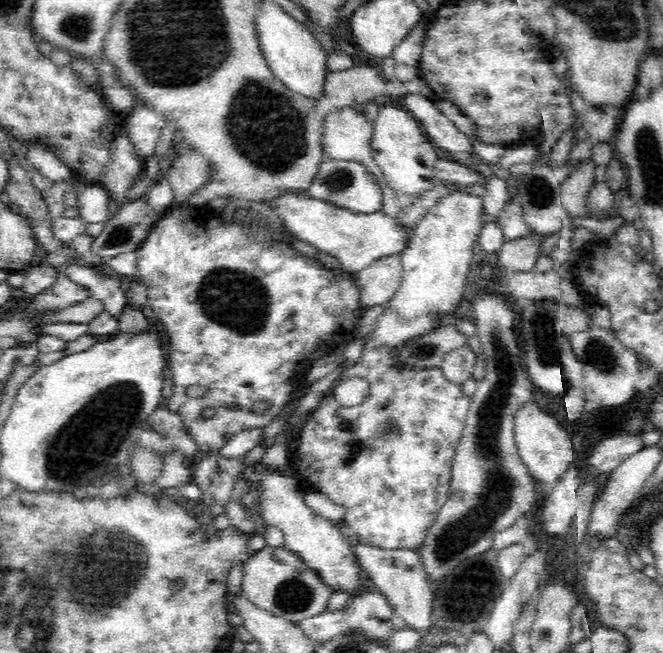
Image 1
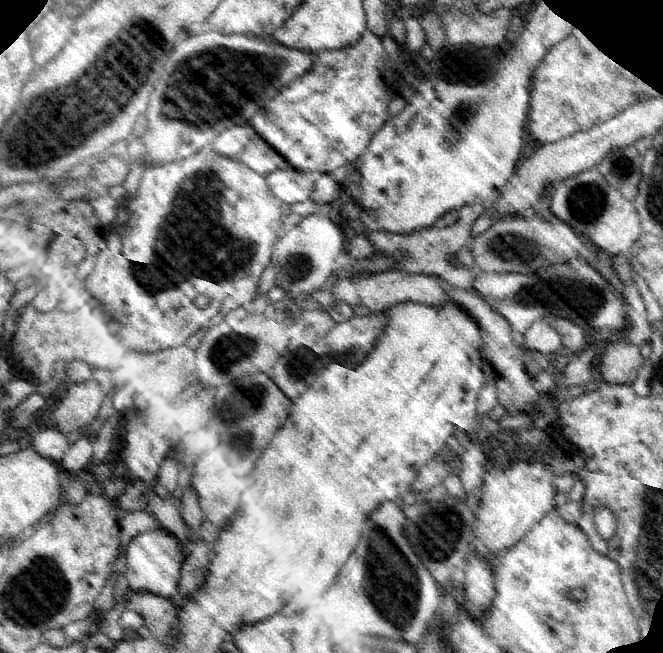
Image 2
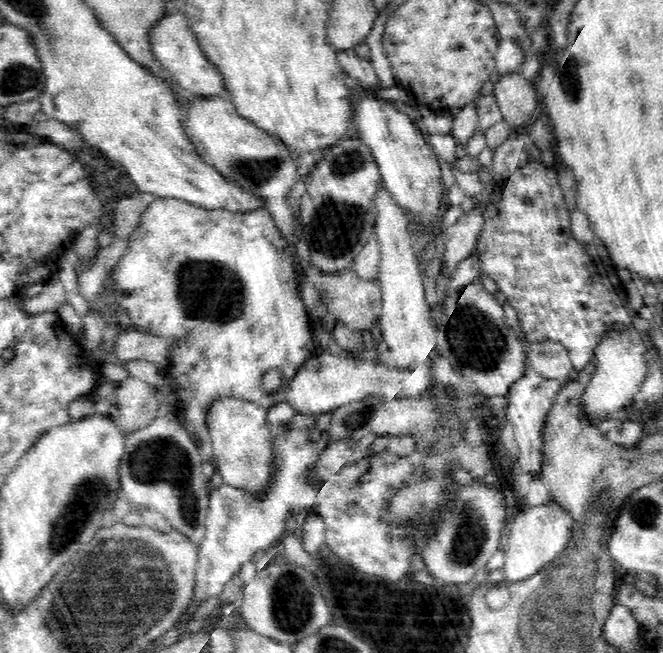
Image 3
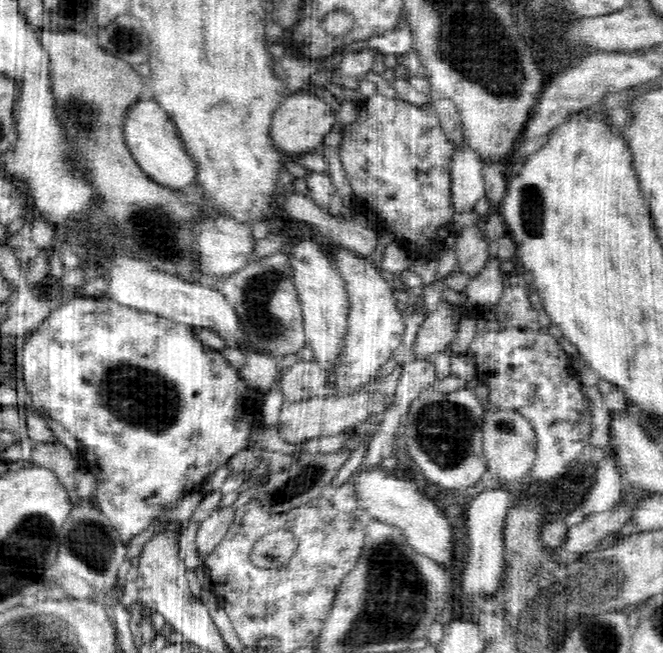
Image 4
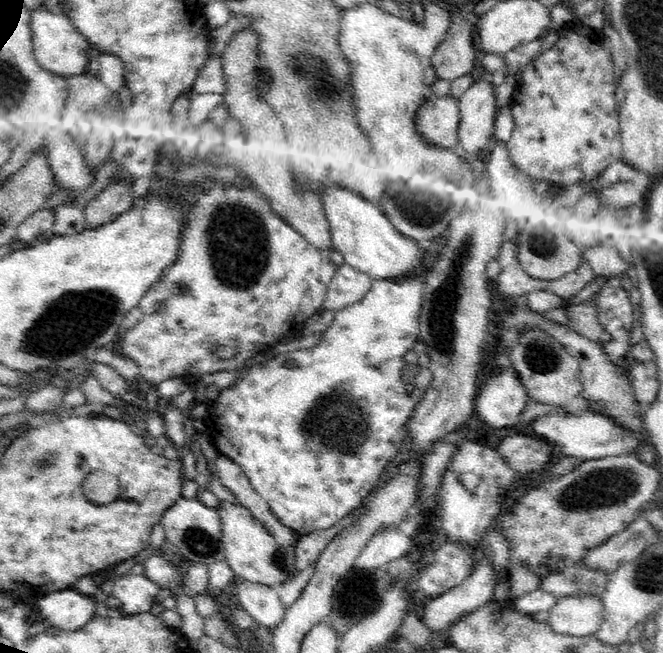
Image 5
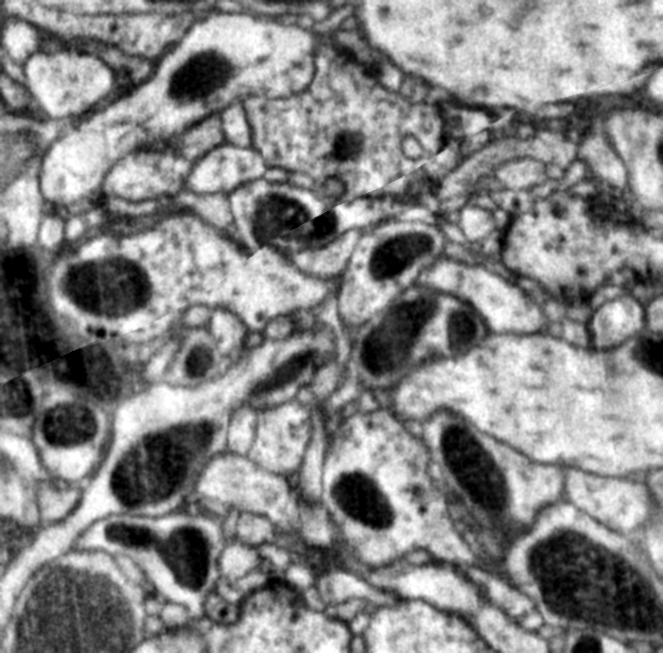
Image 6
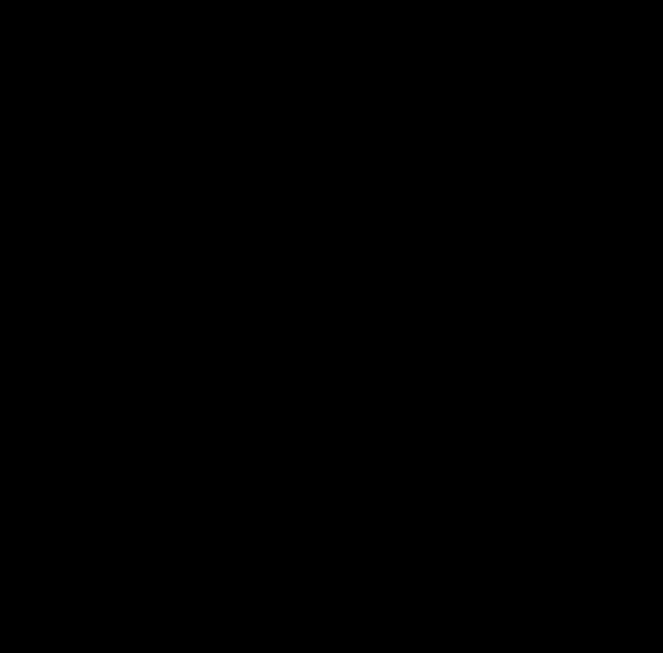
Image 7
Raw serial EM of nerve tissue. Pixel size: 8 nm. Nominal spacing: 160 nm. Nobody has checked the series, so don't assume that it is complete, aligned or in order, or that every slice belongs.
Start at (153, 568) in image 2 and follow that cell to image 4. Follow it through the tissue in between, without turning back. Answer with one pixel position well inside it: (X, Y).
(299, 123)

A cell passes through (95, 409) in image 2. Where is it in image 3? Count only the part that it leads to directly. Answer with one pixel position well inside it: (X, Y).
(517, 100)

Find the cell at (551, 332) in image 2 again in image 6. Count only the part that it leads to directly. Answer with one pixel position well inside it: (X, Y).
(241, 427)

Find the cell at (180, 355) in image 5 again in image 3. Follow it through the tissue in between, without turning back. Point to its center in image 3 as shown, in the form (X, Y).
(229, 288)

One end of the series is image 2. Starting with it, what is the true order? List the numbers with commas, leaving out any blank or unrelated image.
2, 6, 3, 4, 1, 5

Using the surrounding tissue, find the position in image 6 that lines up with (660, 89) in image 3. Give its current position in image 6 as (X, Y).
(484, 0)

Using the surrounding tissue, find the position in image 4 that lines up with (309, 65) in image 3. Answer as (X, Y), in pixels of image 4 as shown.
(251, 156)

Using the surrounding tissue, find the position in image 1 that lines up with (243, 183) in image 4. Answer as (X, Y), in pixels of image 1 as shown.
(336, 78)

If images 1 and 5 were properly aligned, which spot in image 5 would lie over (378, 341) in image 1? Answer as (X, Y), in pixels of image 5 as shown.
(330, 336)

